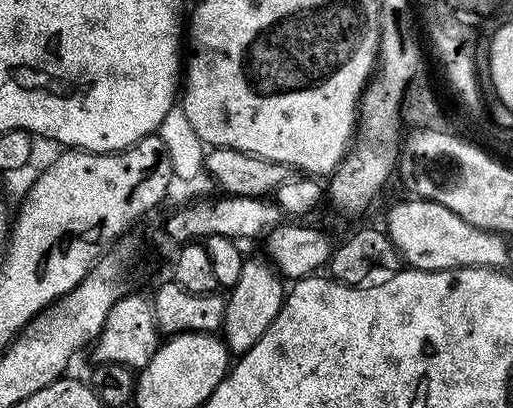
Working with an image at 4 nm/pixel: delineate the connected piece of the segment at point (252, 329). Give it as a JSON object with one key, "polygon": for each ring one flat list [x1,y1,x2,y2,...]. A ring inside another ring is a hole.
{"polygon":[[266,259,260,261,244,260,241,267,241,279,226,294,227,306,221,336,227,342,227,348,232,354,242,355,249,352,253,343,269,331,273,319,283,306,285,296,285,281,278,269]]}

